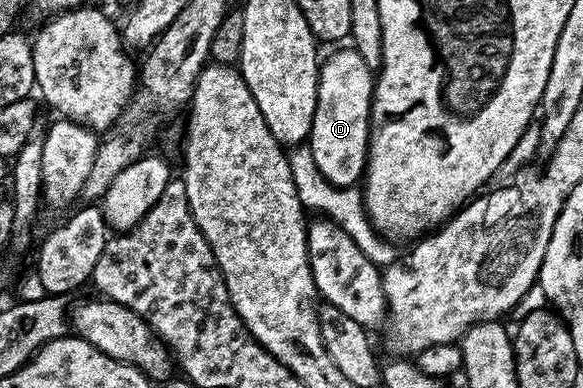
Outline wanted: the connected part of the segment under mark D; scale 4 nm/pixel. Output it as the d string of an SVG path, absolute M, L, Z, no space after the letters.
M341 46L338 52L333 52L329 57L322 59L317 74L317 105L315 118L311 122L311 130L307 147L315 158L315 166L319 166L319 174L327 182L337 188L354 187L364 177L365 161L369 158L369 119L373 109L373 86L375 72L359 58L359 54L352 46Z

